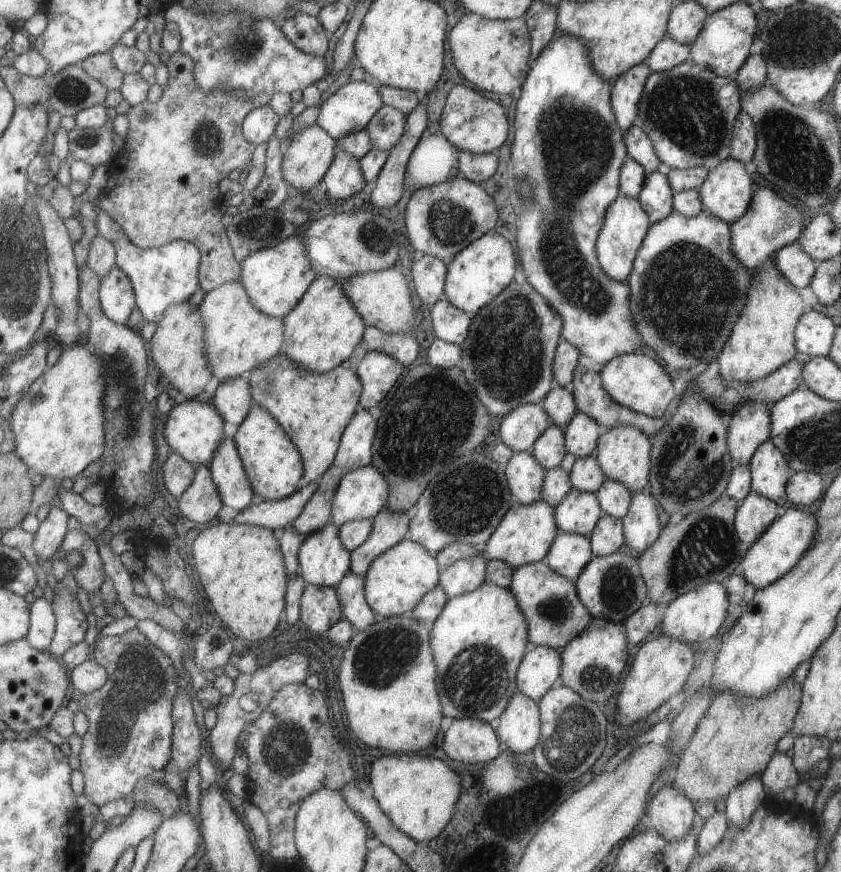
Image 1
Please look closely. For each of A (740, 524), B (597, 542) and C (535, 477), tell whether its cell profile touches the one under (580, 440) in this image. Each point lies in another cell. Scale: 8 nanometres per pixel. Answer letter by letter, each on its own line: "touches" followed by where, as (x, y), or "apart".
A: apart
B: apart
C: apart

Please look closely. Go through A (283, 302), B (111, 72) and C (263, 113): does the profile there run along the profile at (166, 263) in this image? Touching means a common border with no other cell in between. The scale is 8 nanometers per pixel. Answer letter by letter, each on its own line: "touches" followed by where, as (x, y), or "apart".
A: apart
B: apart
C: apart

